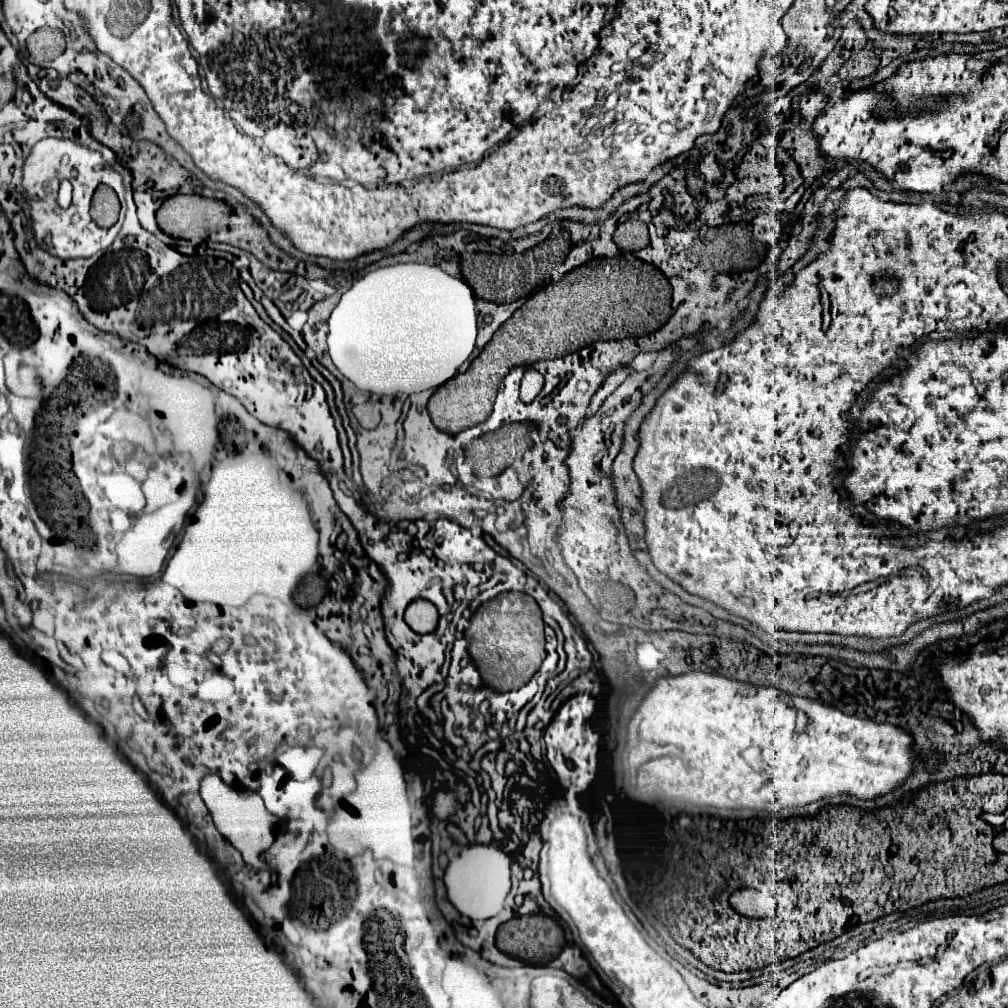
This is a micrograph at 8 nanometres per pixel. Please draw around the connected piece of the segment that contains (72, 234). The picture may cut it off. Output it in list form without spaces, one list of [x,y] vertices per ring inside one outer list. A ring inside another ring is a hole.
[[[45,138],[35,144],[33,152],[29,154],[23,170],[23,186],[31,204],[31,218],[33,218],[33,232],[37,234],[37,244],[59,258],[89,258],[99,250],[105,250],[113,244],[117,232],[121,230],[123,220],[119,220],[111,228],[99,228],[99,224],[91,218],[91,196],[99,184],[111,186],[121,200],[125,194],[123,176],[111,170],[103,156],[97,150],[89,150],[73,140],[65,138]],[[59,172],[59,178],[57,178]],[[67,178],[73,184],[73,204],[63,210],[57,206],[57,190],[59,182]]]

